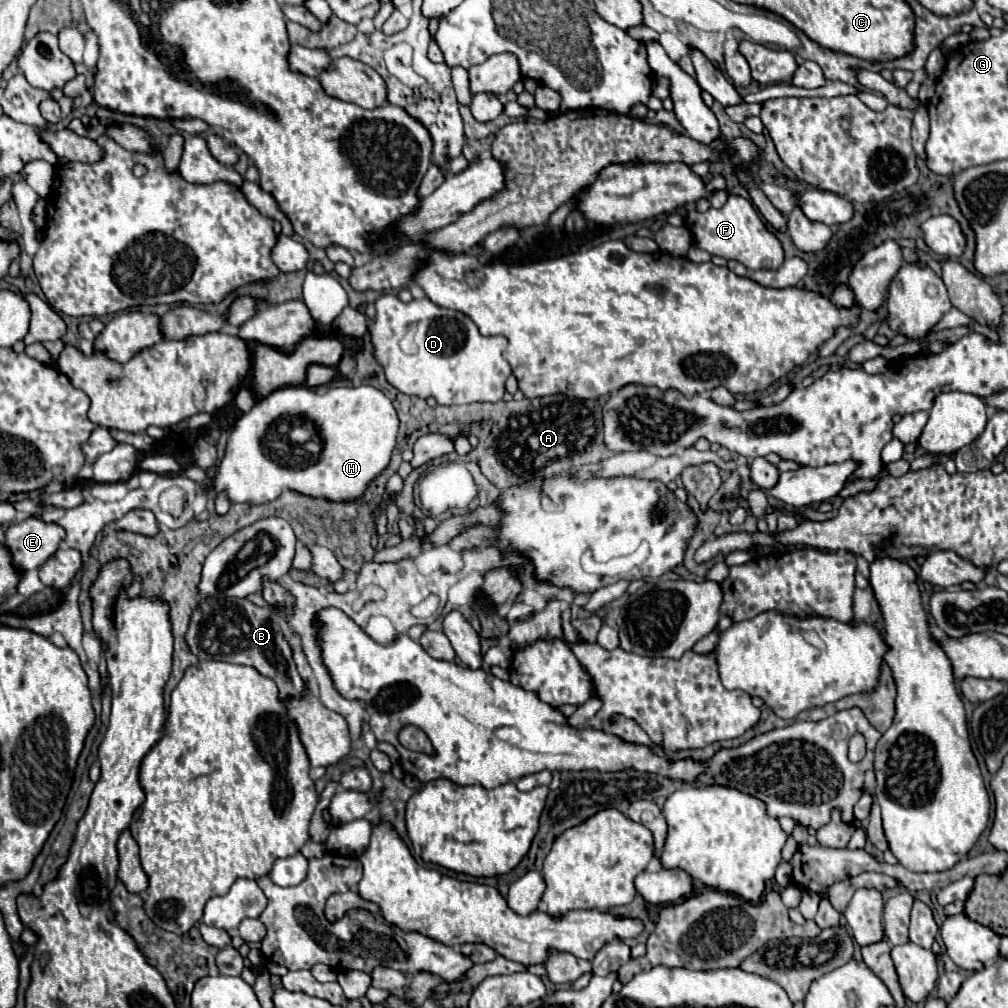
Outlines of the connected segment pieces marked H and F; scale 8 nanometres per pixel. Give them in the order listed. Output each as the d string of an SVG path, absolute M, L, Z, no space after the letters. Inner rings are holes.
M294 385L294 387L280 387L262 401L258 401L248 413L242 413L228 437L224 455L220 463L214 463L212 467L206 469L206 477L210 479L210 485L204 489L204 495L210 499L216 499L220 493L226 493L230 503L250 503L250 505L264 505L270 501L276 501L286 489L296 491L306 497L322 497L328 501L358 501L362 493L370 487L370 481L374 481L382 471L390 465L392 451L396 447L396 437L398 437L398 413L392 405L392 401L378 391L376 387L370 385L360 385L360 387L336 387L336 385L322 385L310 388L305 385ZM290 417L304 417L314 421L318 427L318 435L324 439L322 441L322 453L316 463L304 465L302 469L292 469L292 467L280 467L264 449L262 445L262 435L268 431L268 427L276 419L290 419Z
M728 195L728 201L720 209L708 209L706 213L690 211L686 217L686 227L694 235L694 245L708 251L710 255L720 255L724 259L740 261L746 269L778 269L784 261L784 251L776 235L768 229L766 221L754 209L754 205L738 195Z

